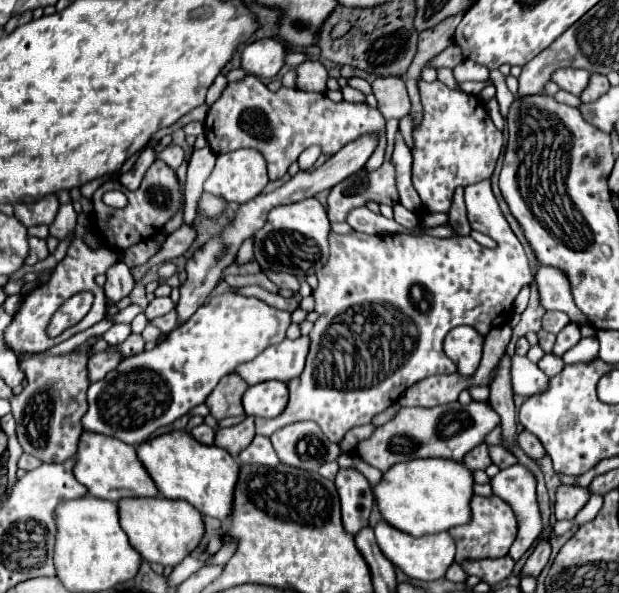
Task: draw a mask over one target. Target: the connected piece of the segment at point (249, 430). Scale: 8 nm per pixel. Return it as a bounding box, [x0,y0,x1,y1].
[215,417,255,457]

